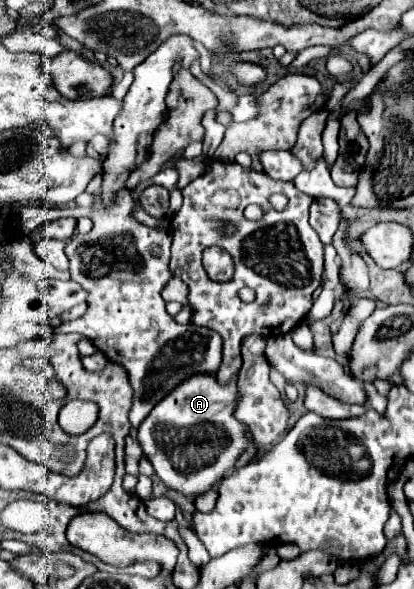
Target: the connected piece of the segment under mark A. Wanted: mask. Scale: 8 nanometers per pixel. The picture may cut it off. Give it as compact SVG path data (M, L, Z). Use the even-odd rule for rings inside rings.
M202 372L194 374L188 380L180 382L178 386L152 408L152 412L140 422L138 426L138 440L144 450L144 456L152 462L156 476L172 490L184 494L184 496L200 496L202 492L210 490L220 476L228 474L236 460L242 456L242 452L248 448L252 440L252 432L248 430L246 424L236 420L236 402L238 402L238 388L236 388L238 374L230 378L230 382L220 384L216 378L216 372Z

